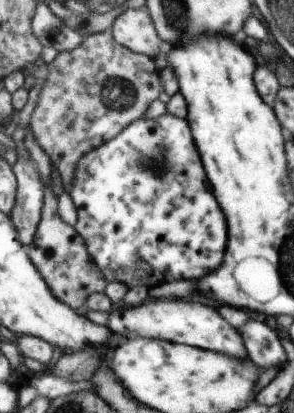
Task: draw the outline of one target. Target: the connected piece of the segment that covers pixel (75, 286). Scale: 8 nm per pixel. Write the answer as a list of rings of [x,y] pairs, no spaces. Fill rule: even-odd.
[[[47,189],[40,224],[34,234],[33,243],[28,248],[29,258],[36,270],[40,272],[49,294],[75,310],[85,304],[95,293],[102,293],[107,284],[101,276],[101,271],[91,262],[84,239],[58,218],[56,197],[58,196],[52,196]]]

